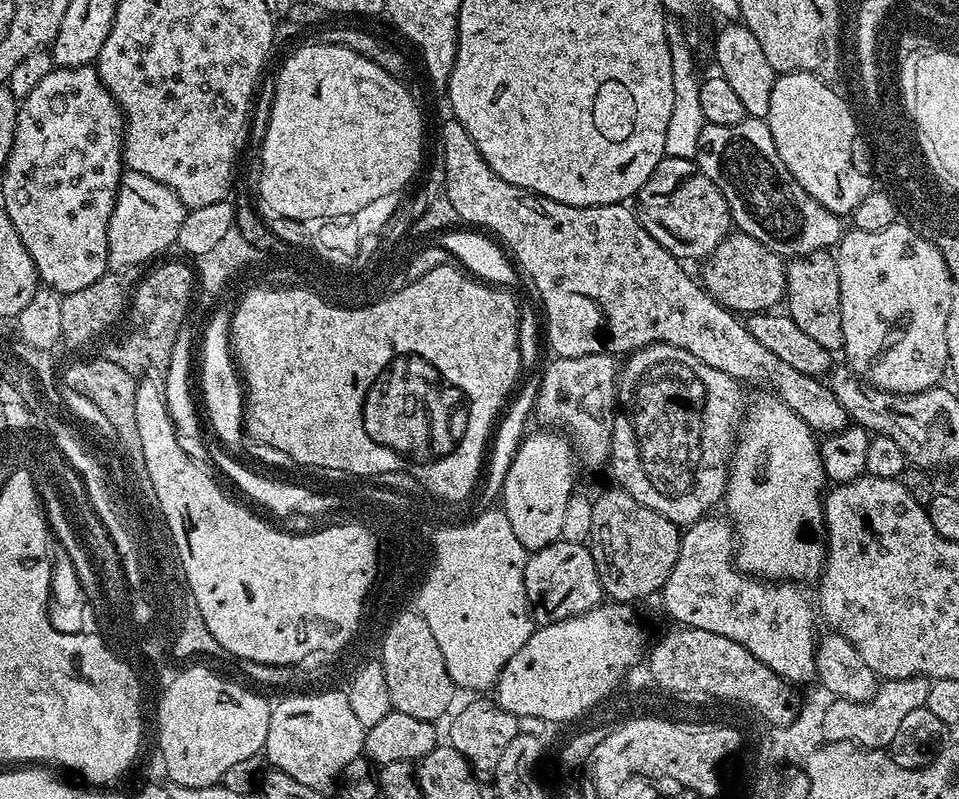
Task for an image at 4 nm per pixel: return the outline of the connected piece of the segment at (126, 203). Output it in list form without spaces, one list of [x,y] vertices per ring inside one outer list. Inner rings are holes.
[[[125,171],[120,177],[120,189],[116,192],[116,205],[110,214],[108,227],[108,267],[119,268],[144,266],[147,260],[155,258],[159,252],[173,247],[178,238],[186,209],[178,194],[146,174]]]

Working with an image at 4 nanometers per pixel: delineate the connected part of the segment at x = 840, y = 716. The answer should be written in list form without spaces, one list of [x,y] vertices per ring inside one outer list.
[[[927,676],[884,680],[873,692],[871,700],[836,700],[826,710],[826,718],[823,719],[822,734],[825,741],[829,744],[856,744],[859,748],[873,750],[887,749],[894,742],[894,734],[898,734],[906,714],[924,707],[931,685],[932,681]]]

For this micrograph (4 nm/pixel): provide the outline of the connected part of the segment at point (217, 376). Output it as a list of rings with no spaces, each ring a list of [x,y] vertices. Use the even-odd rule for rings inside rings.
[[[226,310],[216,311],[206,324],[206,328],[200,334],[200,346],[202,342],[202,350],[198,356],[198,366],[200,362],[200,386],[198,382],[198,390],[200,393],[200,402],[202,410],[208,425],[208,422],[215,434],[215,436],[224,444],[223,447],[234,450],[232,448],[238,447],[242,438],[244,439],[244,387],[243,381],[240,378],[239,369],[236,366],[235,360],[232,356],[231,348],[231,313]]]

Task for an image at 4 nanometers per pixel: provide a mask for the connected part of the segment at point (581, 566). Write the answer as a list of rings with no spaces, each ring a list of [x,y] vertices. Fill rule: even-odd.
[[[557,538],[544,548],[531,553],[524,571],[524,585],[528,606],[537,625],[554,624],[580,616],[597,607],[604,596],[592,549],[587,543],[575,544],[572,540]]]

